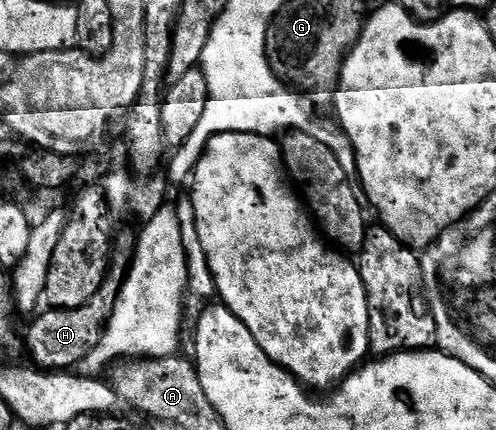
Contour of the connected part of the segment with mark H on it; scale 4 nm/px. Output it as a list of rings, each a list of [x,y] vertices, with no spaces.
[[[124,234],[117,237],[114,242],[114,253],[110,259],[107,274],[104,275],[102,288],[86,304],[82,304],[77,310],[63,308],[48,308],[37,313],[31,319],[32,327],[26,330],[26,350],[33,358],[35,365],[41,370],[49,372],[68,372],[79,367],[84,357],[100,343],[104,330],[114,310],[114,304],[120,295],[120,289],[124,278],[128,274],[128,268],[132,265],[132,255],[136,253],[136,238],[133,235]]]

